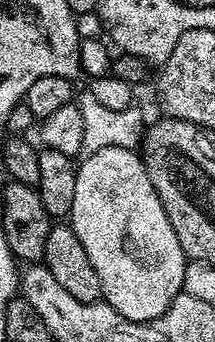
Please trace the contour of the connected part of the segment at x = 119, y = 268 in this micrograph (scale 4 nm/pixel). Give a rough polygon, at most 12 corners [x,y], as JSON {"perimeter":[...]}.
{"perimeter":[[159,196],[81,198],[69,225],[119,316],[150,322],[187,259]]}

